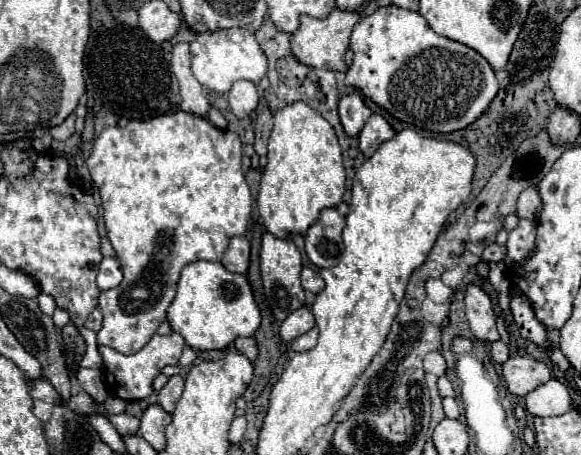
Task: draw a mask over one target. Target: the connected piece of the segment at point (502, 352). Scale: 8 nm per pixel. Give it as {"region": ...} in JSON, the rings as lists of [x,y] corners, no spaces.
{"region":[[[495,341],[495,343],[491,345],[491,357],[493,357],[493,361],[505,363],[505,361],[509,359],[509,355],[511,355],[511,349],[509,349],[509,345],[505,345],[503,341]]]}

